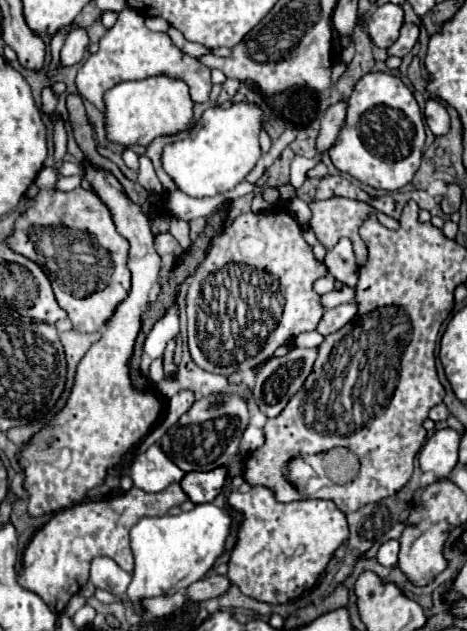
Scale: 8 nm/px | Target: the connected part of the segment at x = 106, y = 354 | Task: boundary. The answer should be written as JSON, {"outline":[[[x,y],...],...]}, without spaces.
{"outline":[[[90,159],[82,161],[82,171],[92,185],[92,191],[112,211],[116,229],[130,243],[128,269],[132,273],[132,289],[114,311],[102,339],[82,357],[66,407],[18,453],[20,467],[26,475],[24,483],[30,497],[28,513],[32,517],[80,503],[86,491],[98,487],[104,481],[106,471],[118,465],[122,457],[150,433],[162,411],[158,395],[150,391],[134,391],[128,375],[128,359],[140,331],[140,313],[148,301],[150,289],[158,283],[162,267],[160,255],[154,249],[152,229],[142,207],[126,195],[122,183],[110,171],[92,165]]]}

